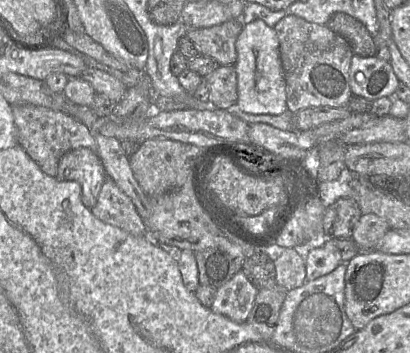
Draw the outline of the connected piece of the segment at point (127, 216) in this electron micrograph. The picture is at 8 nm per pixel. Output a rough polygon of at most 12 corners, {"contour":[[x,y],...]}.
{"contour":[[106,179],[91,210],[135,236],[147,232],[132,200]]}

